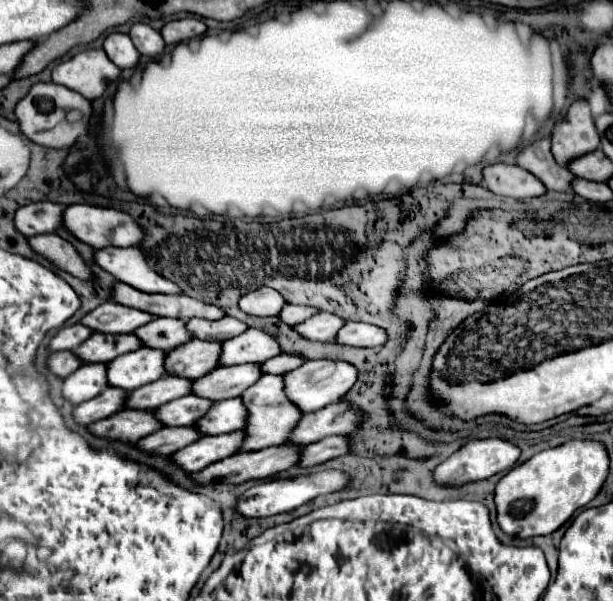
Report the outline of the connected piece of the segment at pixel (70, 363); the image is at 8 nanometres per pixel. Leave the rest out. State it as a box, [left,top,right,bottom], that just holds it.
[47,351,83,377]

